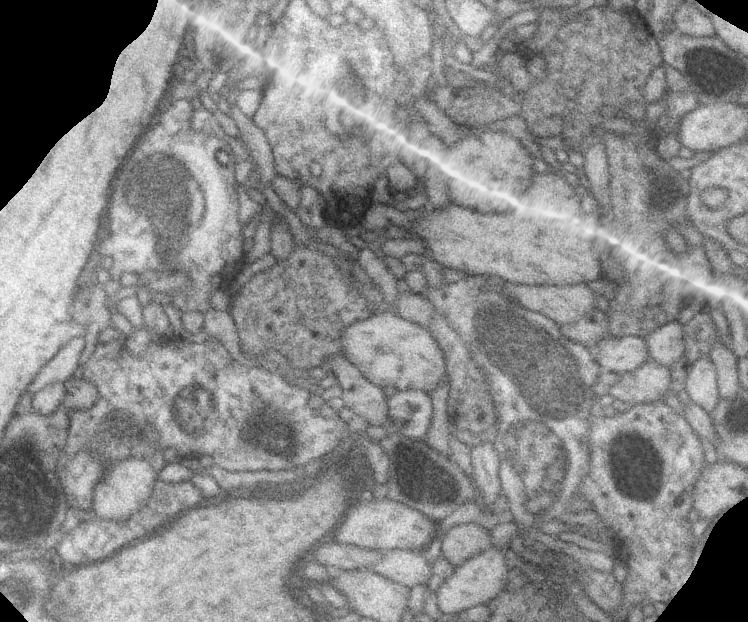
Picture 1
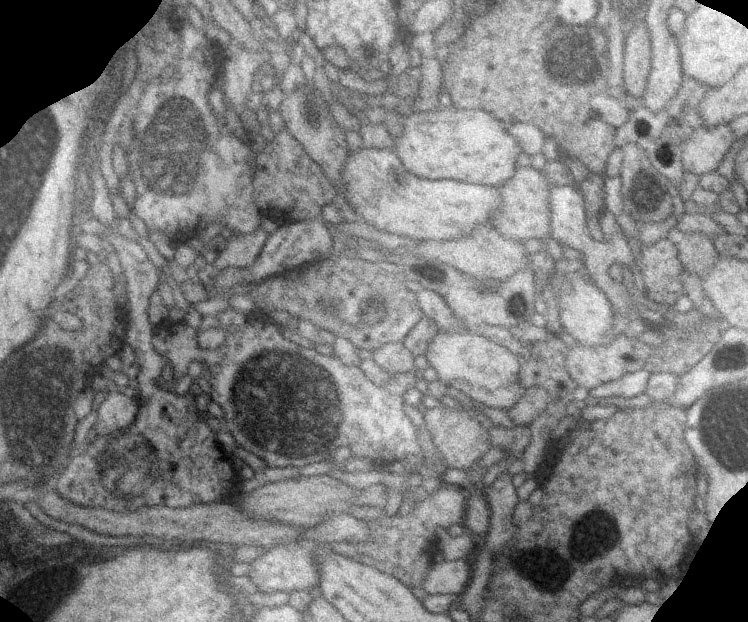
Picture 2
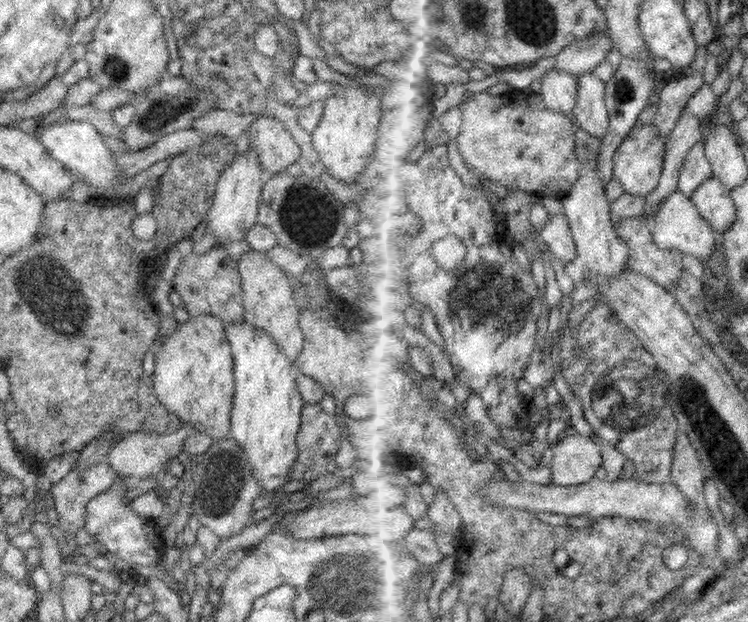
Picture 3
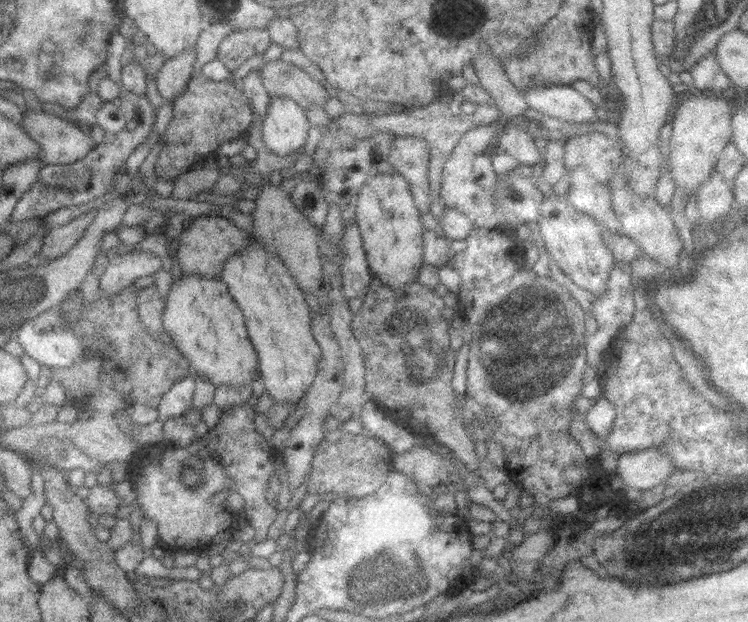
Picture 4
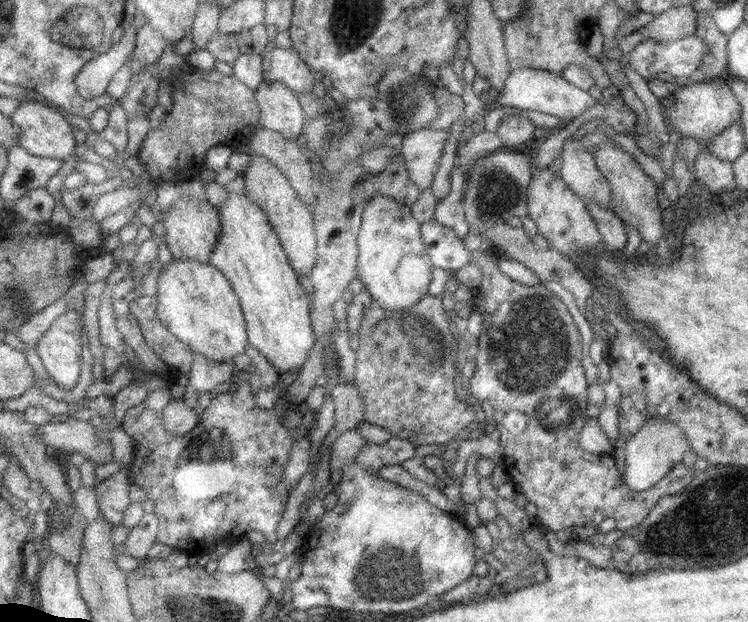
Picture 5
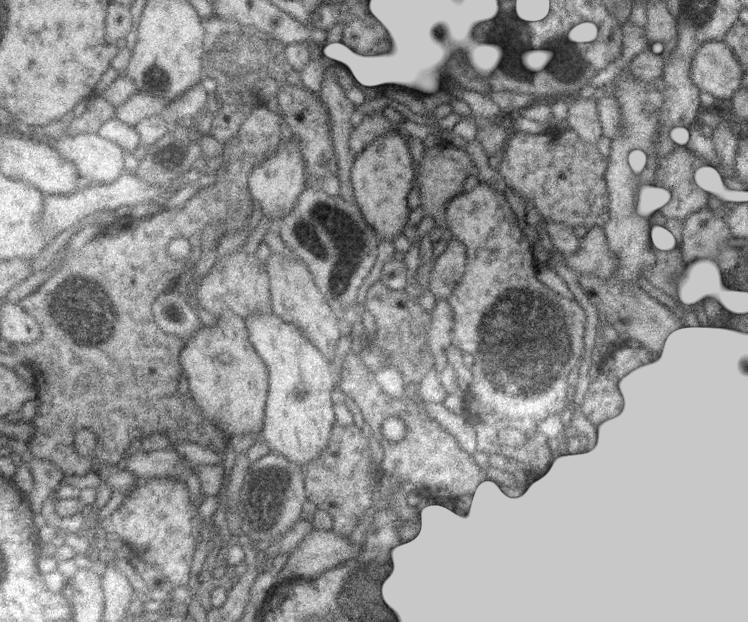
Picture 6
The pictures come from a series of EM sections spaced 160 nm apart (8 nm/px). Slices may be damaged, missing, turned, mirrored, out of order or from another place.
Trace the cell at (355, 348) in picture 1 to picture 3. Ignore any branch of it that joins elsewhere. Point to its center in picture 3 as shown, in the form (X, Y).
(343, 141)

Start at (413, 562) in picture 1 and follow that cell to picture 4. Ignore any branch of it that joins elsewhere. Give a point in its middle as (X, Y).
(585, 195)

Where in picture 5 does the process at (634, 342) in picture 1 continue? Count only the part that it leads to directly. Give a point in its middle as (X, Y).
(281, 111)

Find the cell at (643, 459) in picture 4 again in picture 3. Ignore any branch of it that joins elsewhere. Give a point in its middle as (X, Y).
(576, 459)

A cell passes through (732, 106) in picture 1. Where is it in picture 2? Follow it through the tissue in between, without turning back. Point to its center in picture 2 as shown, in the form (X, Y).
(701, 153)

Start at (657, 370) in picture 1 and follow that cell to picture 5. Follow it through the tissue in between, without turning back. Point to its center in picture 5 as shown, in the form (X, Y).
(282, 64)

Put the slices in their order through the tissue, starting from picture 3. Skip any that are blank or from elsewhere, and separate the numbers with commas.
3, 6, 2, 4, 5, 1

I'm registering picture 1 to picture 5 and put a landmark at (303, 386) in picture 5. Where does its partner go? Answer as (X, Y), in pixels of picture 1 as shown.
(359, 214)

